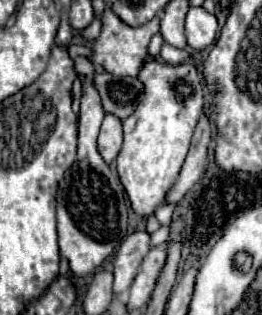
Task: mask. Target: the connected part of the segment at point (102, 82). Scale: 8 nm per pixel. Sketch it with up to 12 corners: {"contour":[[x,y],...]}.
{"contour":[[95,72],[103,110],[125,120],[143,92],[137,78]]}

